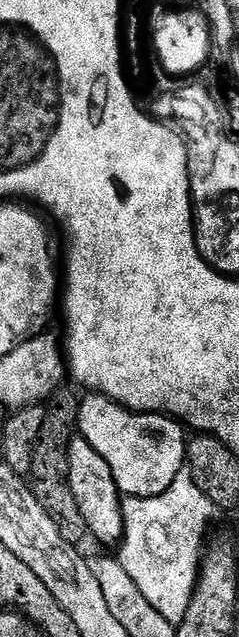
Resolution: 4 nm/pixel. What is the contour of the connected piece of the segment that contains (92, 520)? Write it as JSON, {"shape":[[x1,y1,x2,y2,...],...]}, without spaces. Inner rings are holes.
{"shape":[[85,437,72,438,68,448,68,474,70,491,74,491,74,499,78,499,78,511,82,511,82,519,86,519,89,534,104,545,119,546,124,539,124,516,120,510,122,494,116,485,114,471,110,471,110,463,90,447]]}

